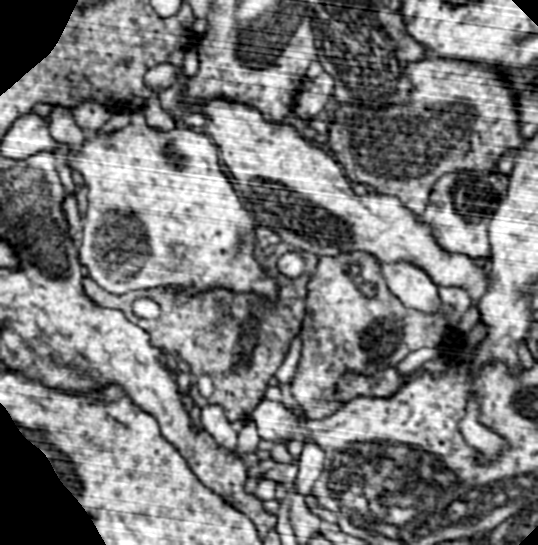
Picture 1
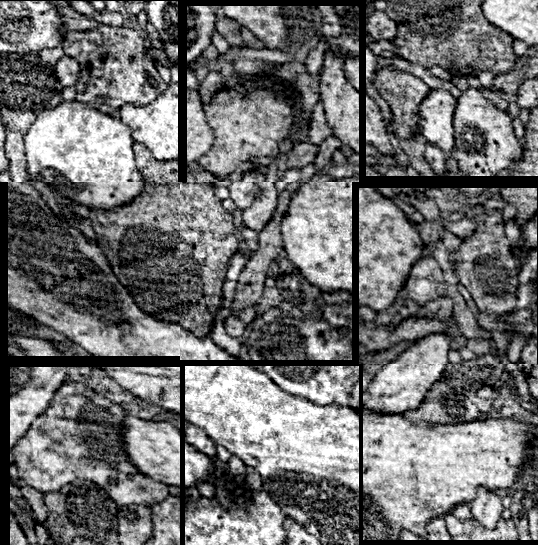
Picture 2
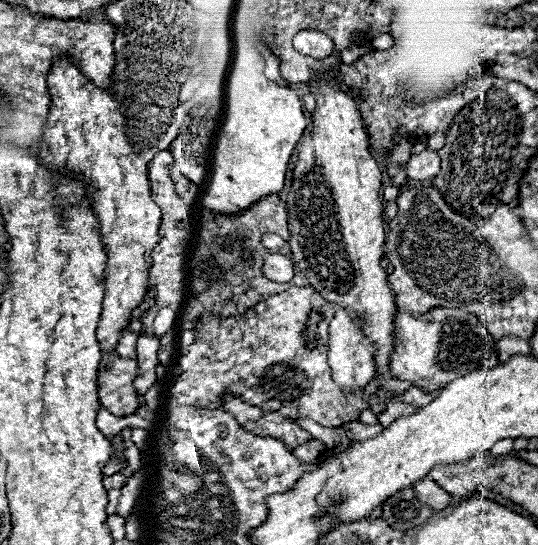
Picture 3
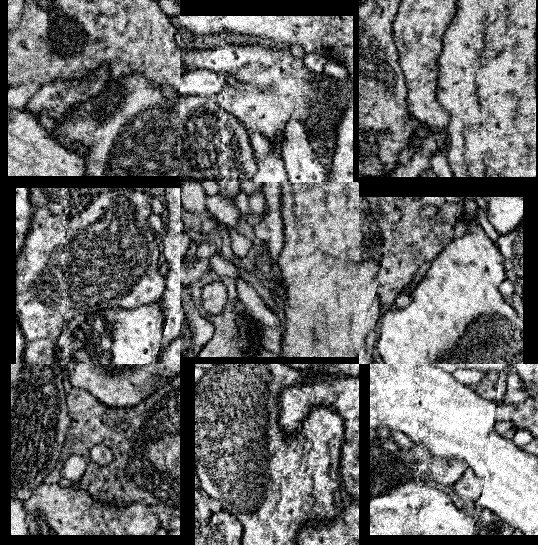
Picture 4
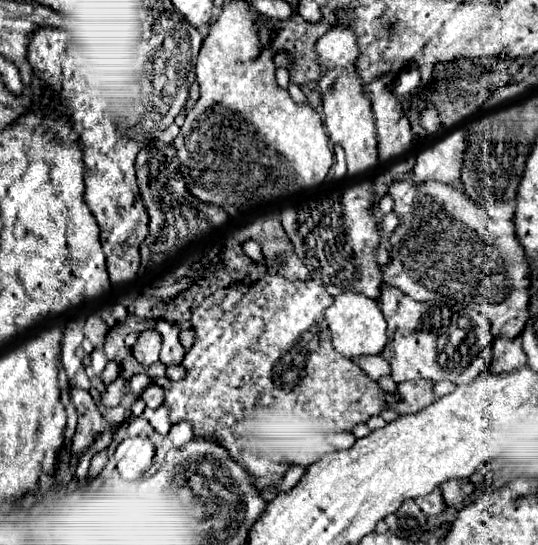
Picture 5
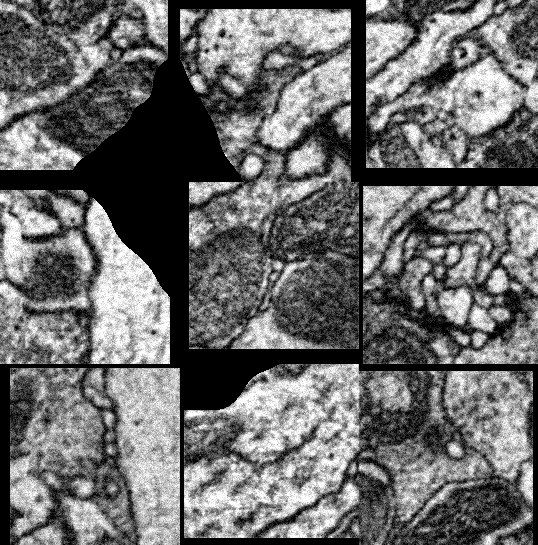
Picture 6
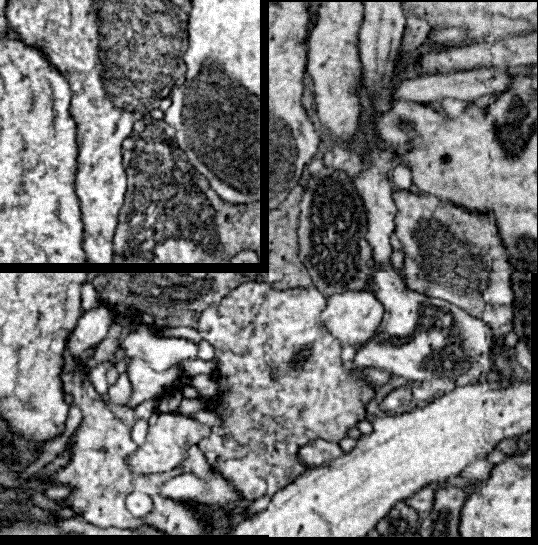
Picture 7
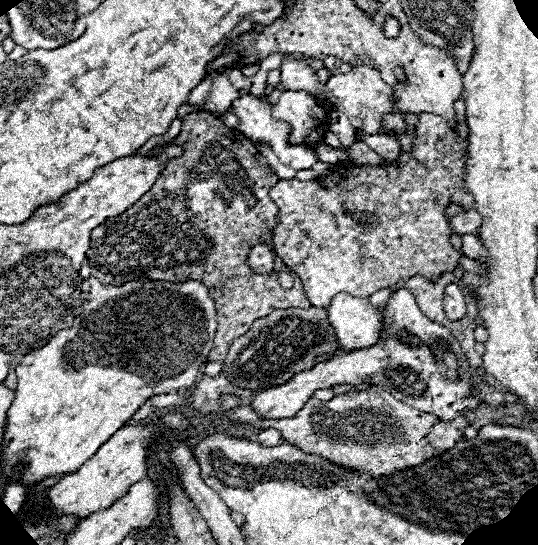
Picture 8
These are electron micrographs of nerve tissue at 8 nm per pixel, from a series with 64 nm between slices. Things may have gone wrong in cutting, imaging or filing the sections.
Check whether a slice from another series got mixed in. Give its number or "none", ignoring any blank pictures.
2

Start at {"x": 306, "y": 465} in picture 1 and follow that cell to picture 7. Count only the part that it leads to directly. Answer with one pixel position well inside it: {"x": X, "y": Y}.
{"x": 169, "y": 404}

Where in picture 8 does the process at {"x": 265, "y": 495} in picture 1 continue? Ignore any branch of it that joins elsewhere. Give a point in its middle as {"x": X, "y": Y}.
{"x": 308, "y": 120}

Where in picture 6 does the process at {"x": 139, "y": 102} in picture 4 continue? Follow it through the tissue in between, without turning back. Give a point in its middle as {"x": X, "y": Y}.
{"x": 53, "y": 274}

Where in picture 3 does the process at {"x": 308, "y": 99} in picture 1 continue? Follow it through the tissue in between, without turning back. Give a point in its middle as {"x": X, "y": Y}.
{"x": 425, "y": 167}

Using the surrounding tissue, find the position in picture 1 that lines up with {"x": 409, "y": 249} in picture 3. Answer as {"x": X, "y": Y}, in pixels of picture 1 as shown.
{"x": 369, "y": 159}

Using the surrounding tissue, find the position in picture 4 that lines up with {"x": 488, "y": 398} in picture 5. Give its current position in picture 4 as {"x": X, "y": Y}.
{"x": 417, "y": 384}

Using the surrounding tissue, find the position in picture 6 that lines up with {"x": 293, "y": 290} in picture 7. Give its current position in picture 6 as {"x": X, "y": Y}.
{"x": 482, "y": 460}

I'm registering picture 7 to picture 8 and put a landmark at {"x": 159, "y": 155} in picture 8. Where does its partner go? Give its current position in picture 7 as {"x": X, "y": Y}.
{"x": 100, "y": 242}

